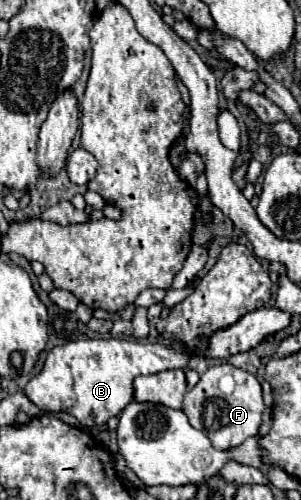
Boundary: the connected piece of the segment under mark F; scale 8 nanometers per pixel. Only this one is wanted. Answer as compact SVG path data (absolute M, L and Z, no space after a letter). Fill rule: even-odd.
M232 364L212 366L202 374L200 382L186 392L182 410L194 428L204 430L208 434L216 450L230 450L234 446L240 446L246 438L258 434L262 424L262 412L264 412L262 386L250 372L240 370ZM224 378L232 378L234 382L232 390L222 388Z

